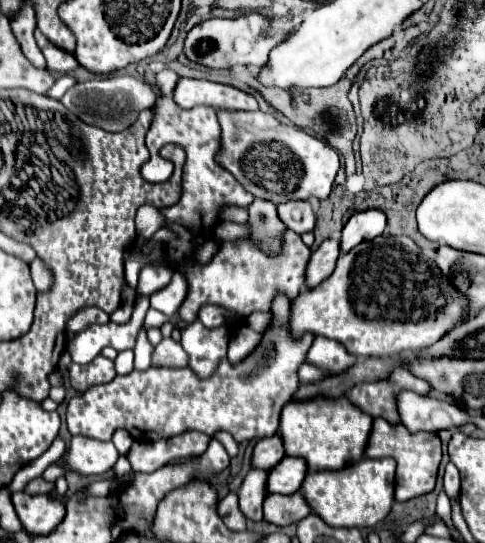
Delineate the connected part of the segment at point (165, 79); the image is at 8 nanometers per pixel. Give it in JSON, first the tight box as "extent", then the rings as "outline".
{"extent":[157,67,179,95],"outline":[[[165,67],[161,73],[157,73],[157,87],[163,91],[163,95],[171,95],[175,85],[177,85],[179,75],[175,71],[171,71],[169,67]]]}

